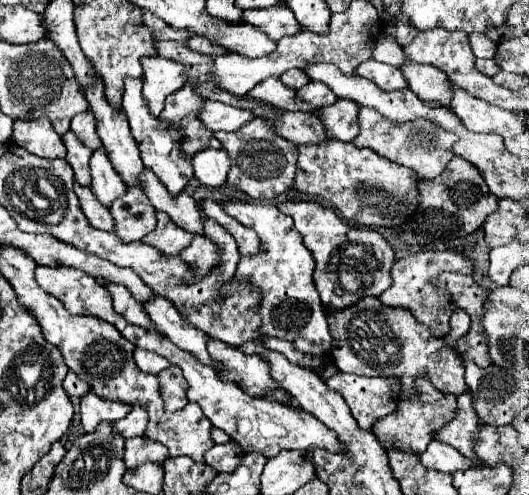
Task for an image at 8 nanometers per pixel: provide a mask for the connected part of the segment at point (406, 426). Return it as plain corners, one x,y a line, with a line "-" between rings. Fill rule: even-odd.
418,380
418,398
412,398
408,402
398,402
398,408
388,414
386,418
380,418
372,434
382,442
384,450
402,450
412,452
416,456
426,452
426,446
434,440
434,430
442,426
442,422
448,422
456,412
456,398
452,394
440,394
428,380

